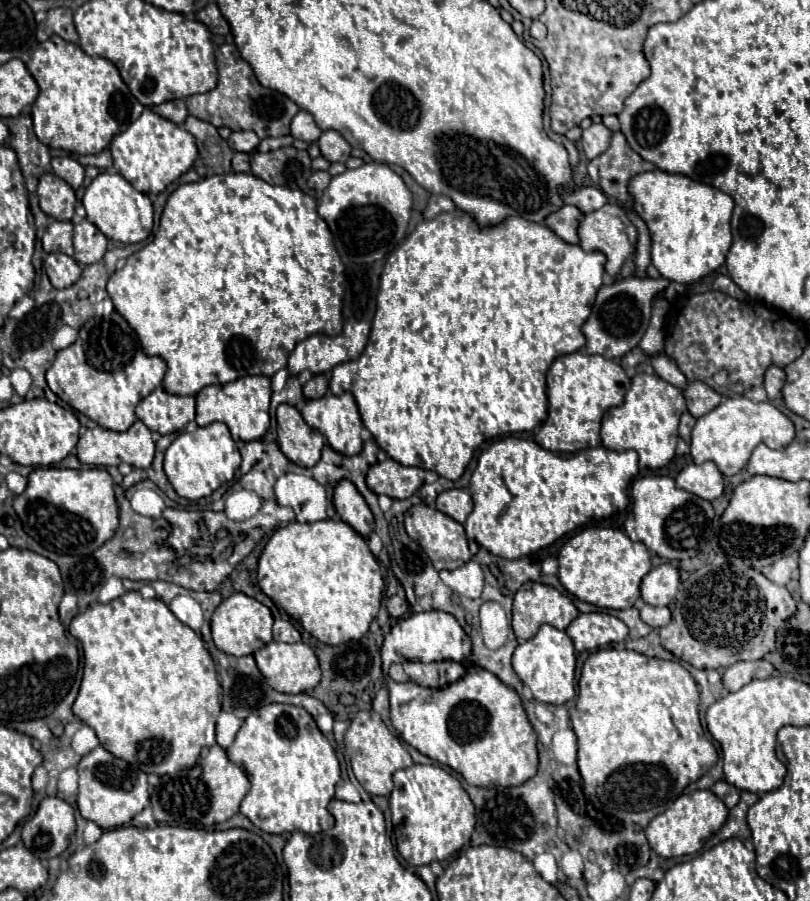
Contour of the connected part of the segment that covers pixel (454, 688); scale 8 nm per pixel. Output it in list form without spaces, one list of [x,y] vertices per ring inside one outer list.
[[[470,666],[466,674],[444,690],[426,690],[412,682],[394,682],[386,676],[390,690],[390,720],[400,738],[414,746],[420,754],[450,766],[454,772],[462,774],[470,786],[494,788],[494,786],[520,786],[530,780],[538,770],[538,750],[536,732],[524,712],[522,700],[514,688],[506,686],[496,674]]]

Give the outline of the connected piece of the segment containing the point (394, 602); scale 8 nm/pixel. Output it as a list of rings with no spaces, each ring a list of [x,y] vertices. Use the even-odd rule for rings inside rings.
[[[392,596],[390,600],[388,600],[388,604],[386,604],[386,608],[388,608],[388,612],[390,612],[390,616],[392,618],[402,618],[406,612],[408,612],[408,608],[410,608],[410,604],[402,598],[402,596]]]

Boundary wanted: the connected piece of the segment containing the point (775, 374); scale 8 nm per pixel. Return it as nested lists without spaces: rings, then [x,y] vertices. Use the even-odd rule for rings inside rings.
[[[770,366],[764,376],[764,388],[768,392],[768,400],[778,400],[782,398],[782,386],[786,382],[786,374],[778,366]]]

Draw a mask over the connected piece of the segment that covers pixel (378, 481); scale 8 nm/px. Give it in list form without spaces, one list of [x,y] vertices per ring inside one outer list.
[[[396,460],[378,462],[368,472],[368,488],[376,494],[386,494],[390,498],[410,498],[422,484],[424,484],[426,472],[422,468],[414,466],[402,466]]]

